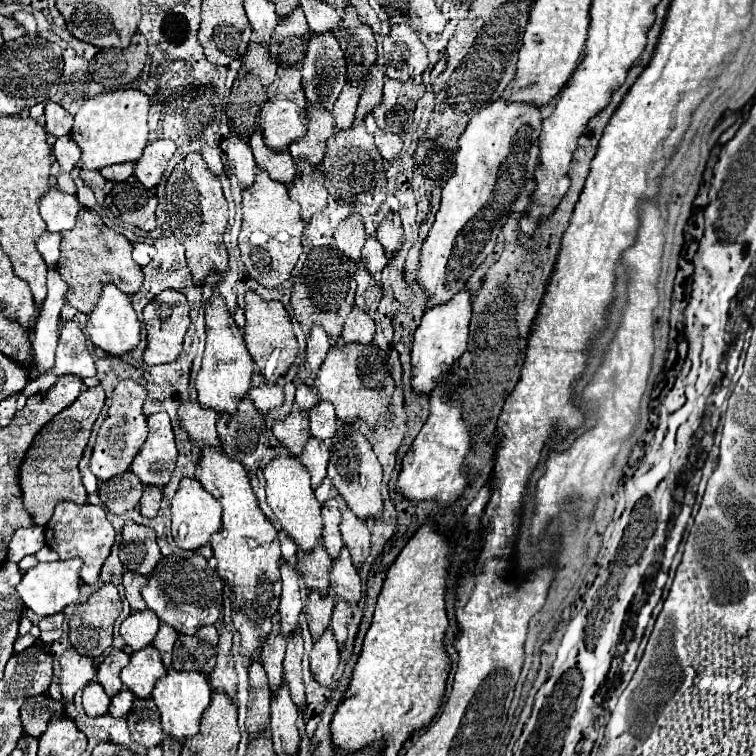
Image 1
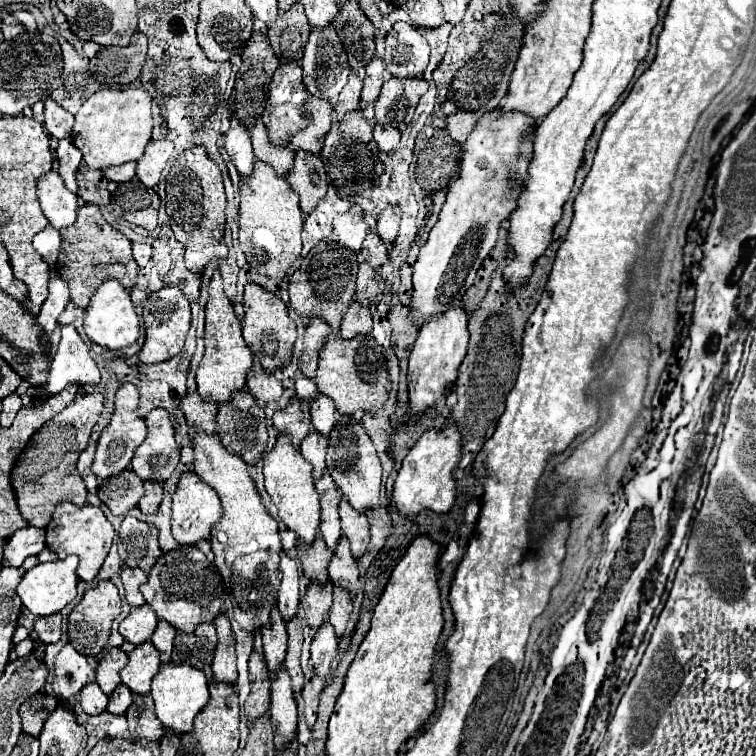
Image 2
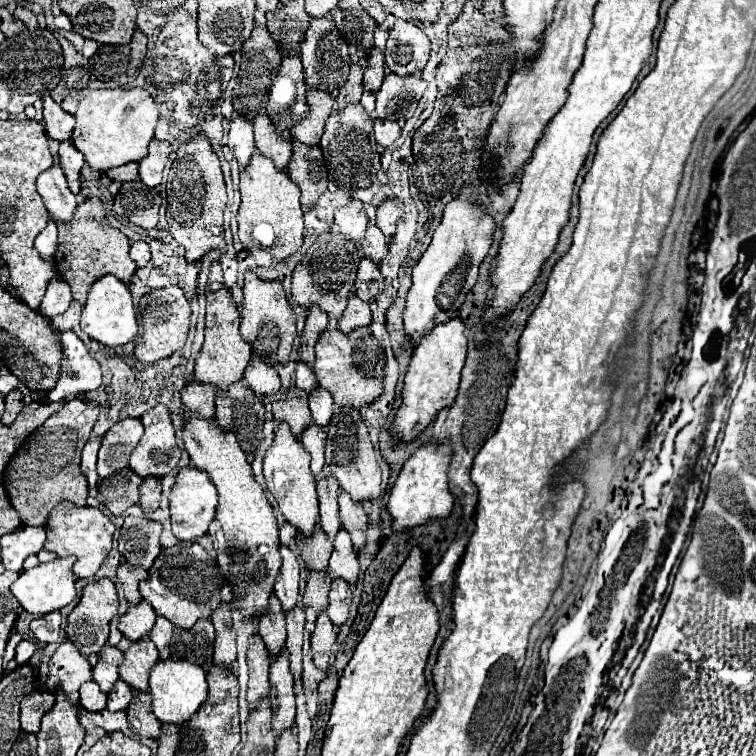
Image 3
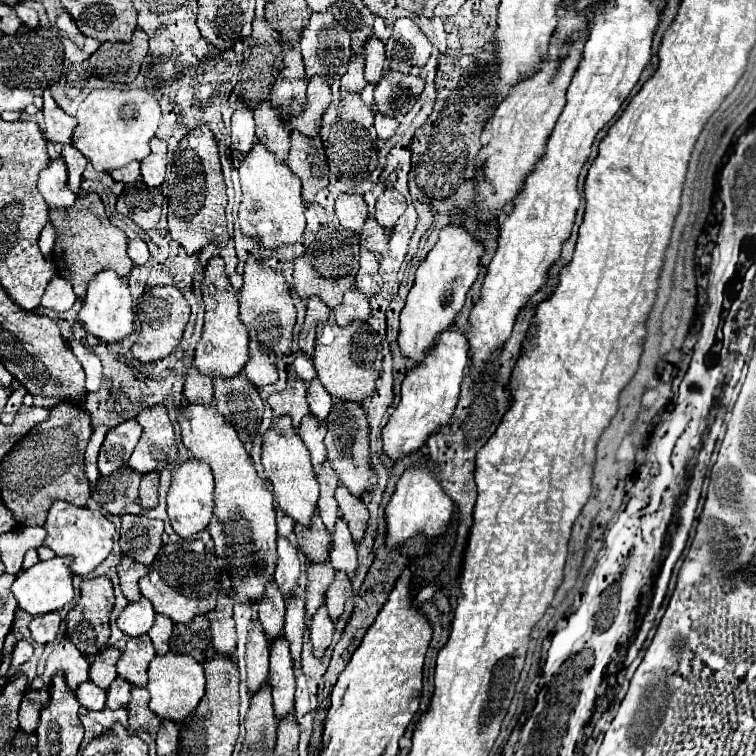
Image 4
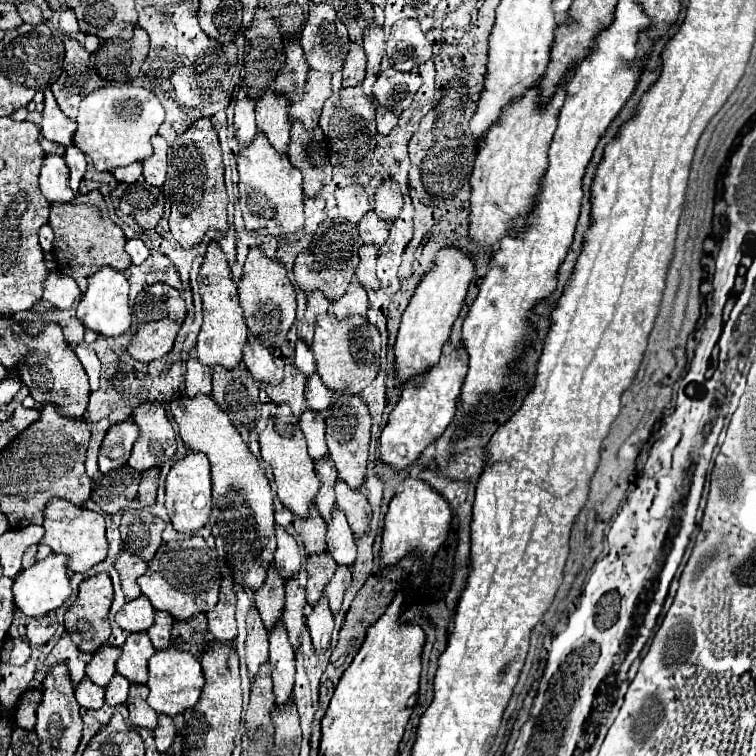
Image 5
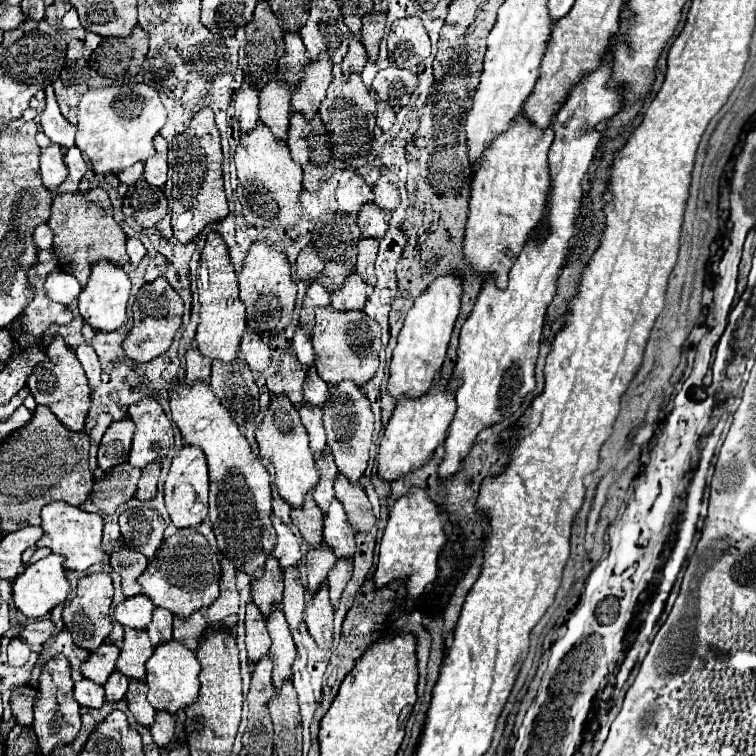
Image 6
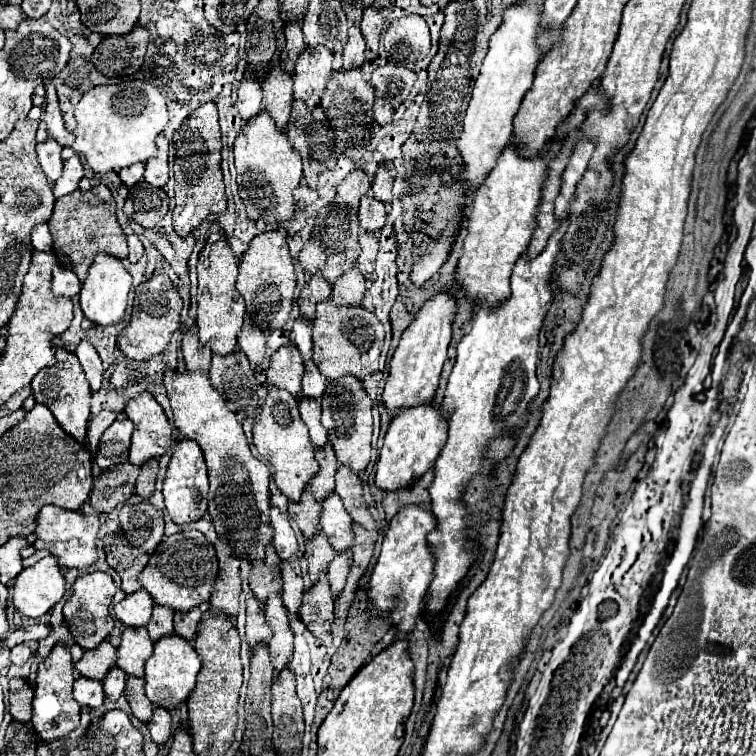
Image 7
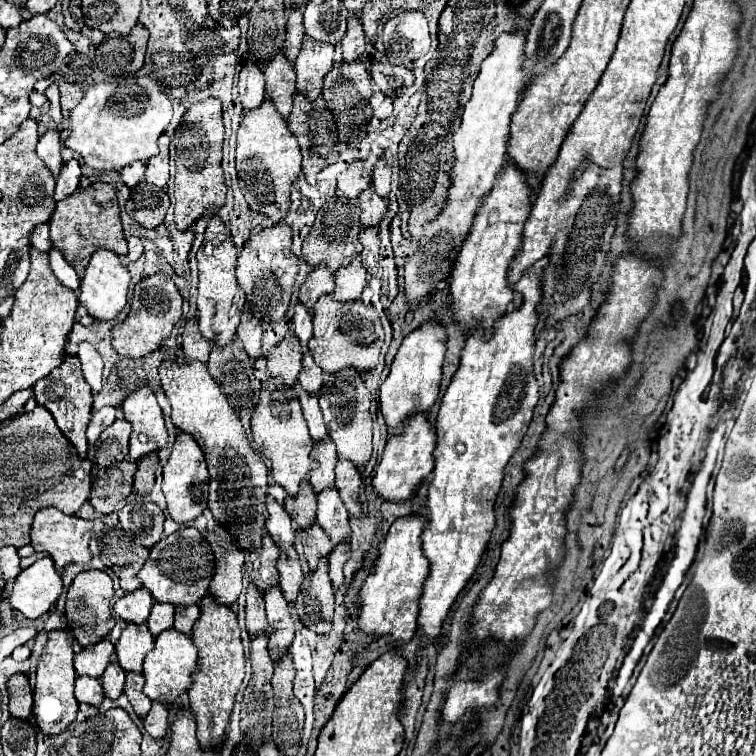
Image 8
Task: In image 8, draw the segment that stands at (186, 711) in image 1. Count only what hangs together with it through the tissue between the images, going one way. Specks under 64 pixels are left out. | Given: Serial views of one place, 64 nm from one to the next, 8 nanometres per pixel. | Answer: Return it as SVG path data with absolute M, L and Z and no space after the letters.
M166 630L164 634L160 634L156 638L156 646L152 648L152 652L146 654L144 658L144 694L154 700L154 702L174 702L182 692L188 690L188 686L192 684L192 672L198 670L198 650L192 644L190 636L180 634L178 630Z

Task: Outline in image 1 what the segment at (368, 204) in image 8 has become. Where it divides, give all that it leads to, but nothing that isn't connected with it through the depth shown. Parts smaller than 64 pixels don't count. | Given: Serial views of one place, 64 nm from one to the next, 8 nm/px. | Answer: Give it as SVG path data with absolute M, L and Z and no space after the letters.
M370 236L370 238L366 240L366 244L364 244L364 248L362 248L362 258L360 258L360 262L370 270L370 274L380 272L380 270L386 266L386 262L388 262L388 256L386 256L384 246L382 246L376 238Z

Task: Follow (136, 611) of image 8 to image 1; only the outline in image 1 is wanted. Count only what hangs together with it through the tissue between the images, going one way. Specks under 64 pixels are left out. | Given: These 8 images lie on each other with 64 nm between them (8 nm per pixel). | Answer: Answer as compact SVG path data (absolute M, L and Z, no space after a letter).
M140 610L132 612L122 624L120 624L120 636L132 650L142 650L144 646L152 644L156 632L158 632L160 620L152 610Z

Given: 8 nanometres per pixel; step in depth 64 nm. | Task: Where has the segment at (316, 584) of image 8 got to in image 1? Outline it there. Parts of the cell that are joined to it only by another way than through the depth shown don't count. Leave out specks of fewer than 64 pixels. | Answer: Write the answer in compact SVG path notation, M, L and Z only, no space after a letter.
M328 628L316 642L314 648L310 652L310 668L314 678L322 684L322 686L330 686L332 684L332 676L338 668L338 646L334 640L332 630Z

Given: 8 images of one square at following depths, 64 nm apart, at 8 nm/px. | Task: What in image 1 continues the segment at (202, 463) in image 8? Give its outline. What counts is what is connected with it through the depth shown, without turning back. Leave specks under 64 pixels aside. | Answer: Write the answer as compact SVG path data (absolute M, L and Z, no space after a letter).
M182 478L176 496L172 498L172 532L174 532L172 536L176 544L184 550L198 550L202 544L210 540L212 534L220 530L220 518L222 518L220 502L216 502L216 498L208 494L196 478Z

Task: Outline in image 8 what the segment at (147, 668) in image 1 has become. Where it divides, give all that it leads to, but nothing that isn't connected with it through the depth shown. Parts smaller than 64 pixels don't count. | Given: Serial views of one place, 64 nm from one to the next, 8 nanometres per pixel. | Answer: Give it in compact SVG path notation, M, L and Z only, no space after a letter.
M128 622L116 644L118 664L126 672L142 672L142 660L152 648L154 648L154 638L148 626Z

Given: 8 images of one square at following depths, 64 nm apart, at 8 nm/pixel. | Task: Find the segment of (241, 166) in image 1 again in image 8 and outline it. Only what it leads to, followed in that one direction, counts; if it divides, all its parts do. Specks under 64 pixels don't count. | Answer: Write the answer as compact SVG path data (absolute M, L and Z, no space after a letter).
M250 64L250 66L244 66L242 72L240 72L240 98L242 98L242 106L244 110L254 110L260 106L260 102L264 100L264 74L262 70L256 66L256 64Z

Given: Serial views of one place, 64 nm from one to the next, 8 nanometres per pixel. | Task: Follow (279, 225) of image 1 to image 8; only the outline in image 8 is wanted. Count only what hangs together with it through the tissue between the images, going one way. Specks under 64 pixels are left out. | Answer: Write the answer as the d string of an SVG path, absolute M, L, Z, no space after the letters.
M268 96L256 110L250 110L242 116L242 122L238 128L236 170L238 170L242 194L246 196L250 208L254 212L262 212L262 214L270 216L274 222L280 222L286 216L288 206L290 206L290 184L300 174L300 146L298 146L296 136L288 130L286 120L280 118L280 114L276 114L276 108L272 106L272 102L268 102Z

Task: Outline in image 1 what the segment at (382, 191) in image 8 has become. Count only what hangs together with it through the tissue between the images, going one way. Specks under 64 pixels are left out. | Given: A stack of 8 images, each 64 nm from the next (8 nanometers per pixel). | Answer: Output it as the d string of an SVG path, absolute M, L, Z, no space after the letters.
M390 212L388 216L384 216L384 220L378 226L378 240L386 248L388 256L394 256L400 250L400 238L402 238L400 216Z

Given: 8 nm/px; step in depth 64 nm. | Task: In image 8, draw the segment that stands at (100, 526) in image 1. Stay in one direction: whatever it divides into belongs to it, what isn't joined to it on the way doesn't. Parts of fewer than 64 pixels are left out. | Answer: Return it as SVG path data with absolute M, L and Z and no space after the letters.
M44 508L34 516L32 522L32 548L36 552L48 552L58 570L62 570L68 564L88 564L90 562L88 542L92 538L92 532L94 532L92 522L82 520L78 516L66 516L56 508Z

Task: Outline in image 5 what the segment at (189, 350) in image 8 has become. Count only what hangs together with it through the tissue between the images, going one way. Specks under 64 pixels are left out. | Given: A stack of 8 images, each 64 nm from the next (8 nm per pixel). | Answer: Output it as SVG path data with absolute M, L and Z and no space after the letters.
M190 356L186 362L186 394L192 398L196 394L212 394L212 384L210 384L210 366L200 364L196 356Z

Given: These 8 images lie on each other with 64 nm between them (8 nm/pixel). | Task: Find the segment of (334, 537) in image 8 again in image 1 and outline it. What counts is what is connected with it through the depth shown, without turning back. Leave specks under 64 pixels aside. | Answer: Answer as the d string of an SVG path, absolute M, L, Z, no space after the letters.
M342 548L340 556L332 562L330 586L336 592L336 596L346 598L350 604L356 604L360 600L360 576L350 560L348 548Z

